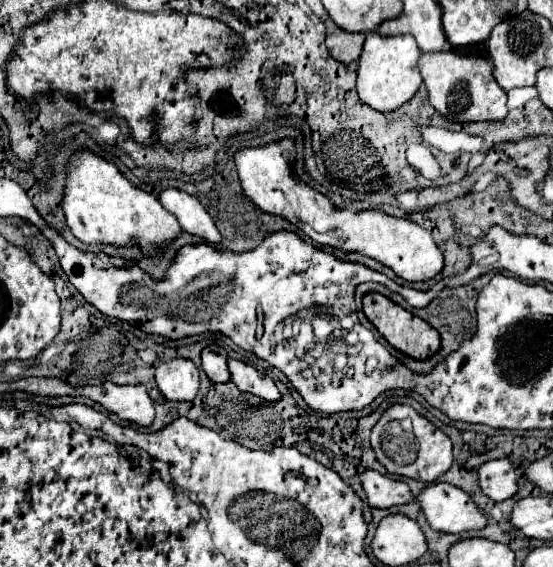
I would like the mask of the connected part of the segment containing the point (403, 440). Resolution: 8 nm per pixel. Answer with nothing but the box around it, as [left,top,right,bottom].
[372,405,454,483]

